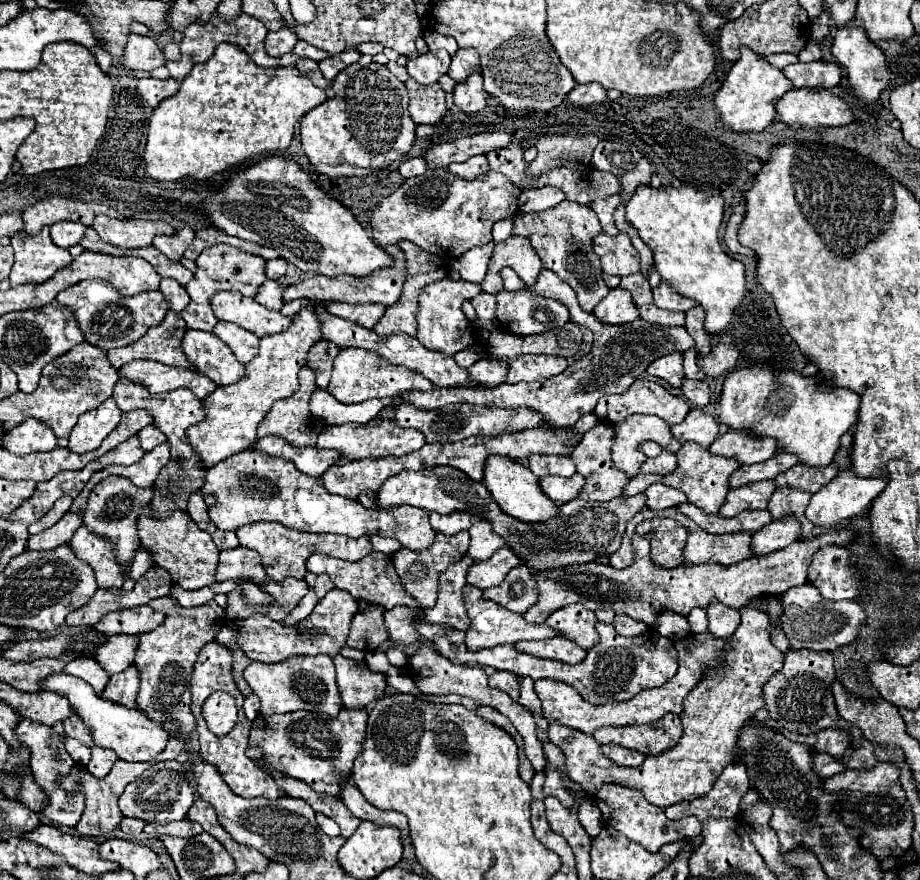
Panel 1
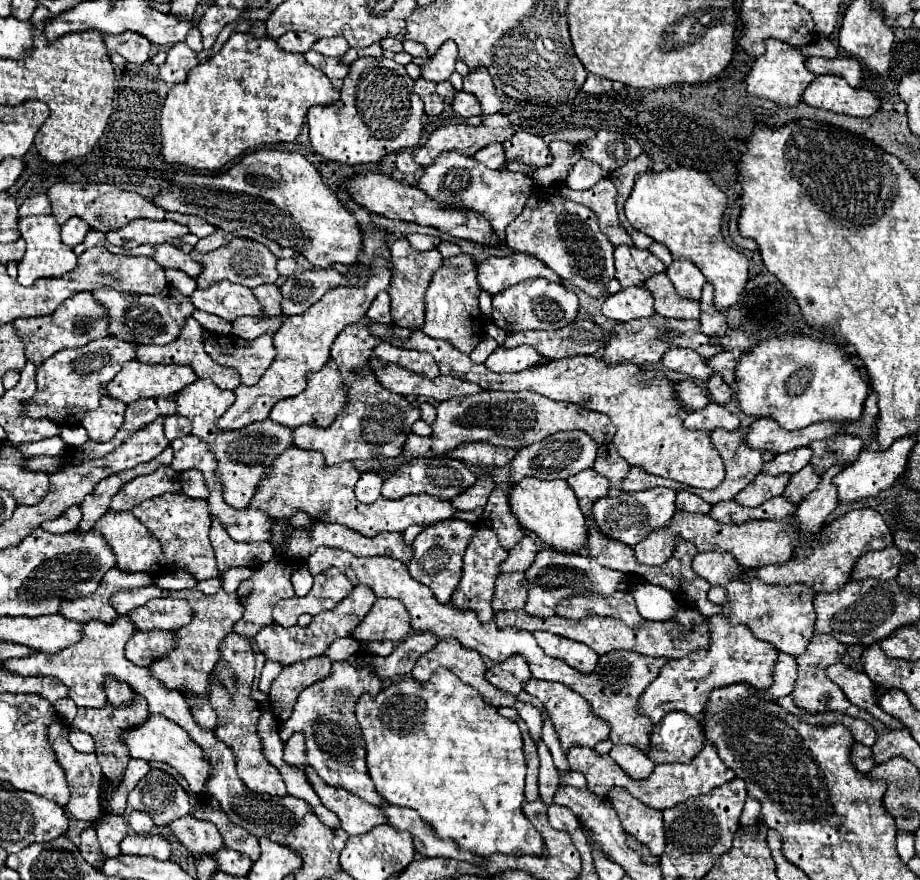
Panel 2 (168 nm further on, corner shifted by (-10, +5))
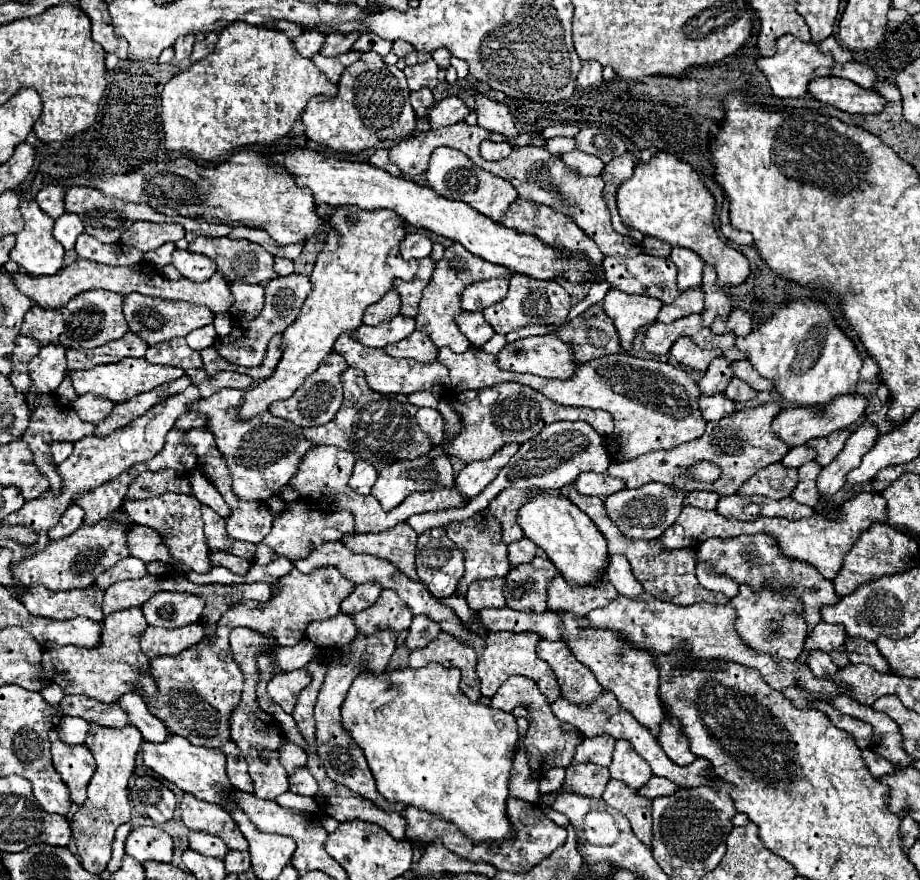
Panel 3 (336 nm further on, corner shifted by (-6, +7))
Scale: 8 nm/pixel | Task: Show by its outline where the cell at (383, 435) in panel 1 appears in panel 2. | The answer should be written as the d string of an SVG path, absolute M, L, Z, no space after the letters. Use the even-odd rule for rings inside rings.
M410 433L404 451L412 453L414 457L426 457L430 453L430 437L420 437L420 435Z

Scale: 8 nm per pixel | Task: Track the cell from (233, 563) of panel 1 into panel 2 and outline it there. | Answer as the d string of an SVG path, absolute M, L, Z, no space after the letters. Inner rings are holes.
M212 519L210 541L214 547L218 569L224 573L230 567L254 567L266 563L274 557L274 547L270 543L238 543L232 541L220 519Z

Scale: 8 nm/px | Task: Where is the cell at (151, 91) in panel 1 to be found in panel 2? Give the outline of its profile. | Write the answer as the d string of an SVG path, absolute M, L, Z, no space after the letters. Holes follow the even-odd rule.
M178 43L168 51L168 59L166 63L160 67L160 79L166 81L168 85L176 85L176 83L184 83L186 75L192 67L198 65L198 57L196 53L184 45Z

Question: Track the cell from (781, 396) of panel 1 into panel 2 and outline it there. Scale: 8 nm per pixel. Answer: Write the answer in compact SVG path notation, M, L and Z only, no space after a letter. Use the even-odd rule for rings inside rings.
M780 335L762 341L752 351L744 351L736 365L736 377L736 397L740 409L746 415L772 417L780 423L780 427L788 431L802 429L802 425L812 425L828 419L854 423L862 415L862 407L868 397L868 383L862 379L858 367L850 361L850 355L844 353L842 347L836 343L812 339L808 335Z

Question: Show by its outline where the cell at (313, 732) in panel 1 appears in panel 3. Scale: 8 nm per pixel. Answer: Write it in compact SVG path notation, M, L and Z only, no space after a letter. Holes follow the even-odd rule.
M380 631L380 633L374 633L370 637L364 637L364 635L356 635L356 639L352 641L352 645L346 645L346 647L338 647L334 651L334 657L332 661L328 663L328 669L326 669L326 677L324 677L324 683L322 683L322 689L318 693L318 703L314 707L314 717L316 717L316 751L320 755L320 761L328 773L328 777L344 787L348 787L350 791L370 799L372 803L376 803L380 809L384 811L400 811L404 809L402 803L390 803L386 801L384 797L378 799L378 791L376 791L376 785L374 785L374 777L368 769L368 763L366 763L366 757L362 753L362 749L352 741L352 737L348 737L350 733L342 727L342 715L340 715L340 707L346 699L346 693L354 681L354 677L362 671L368 671L372 675L380 675L386 671L386 665L392 657L392 641L394 641L394 649L396 649L396 633L394 633L394 639L392 639L392 631Z

